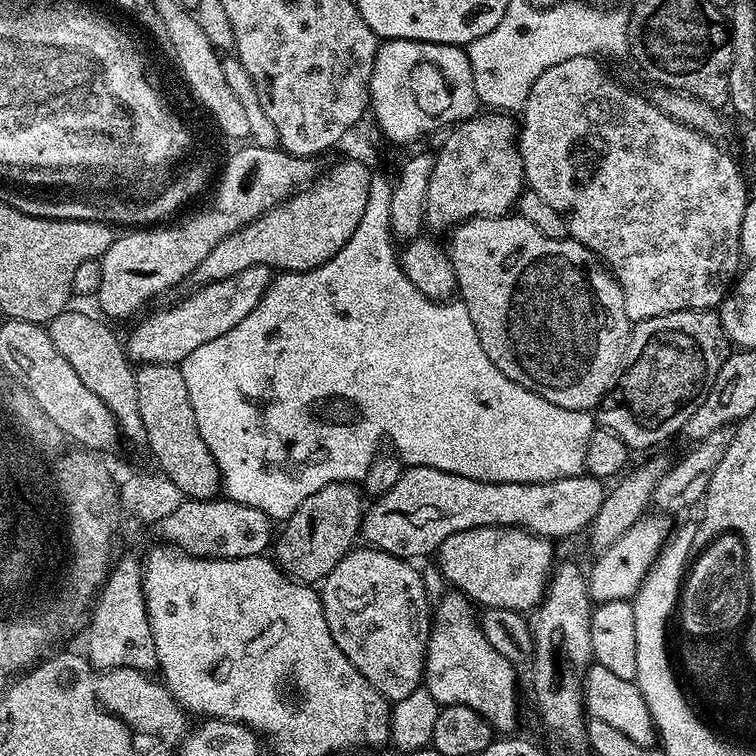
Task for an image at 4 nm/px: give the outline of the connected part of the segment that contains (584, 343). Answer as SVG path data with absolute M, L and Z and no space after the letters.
M518 214L473 216L472 219L455 225L450 235L452 241L446 244L446 251L449 259L452 260L454 274L457 275L458 296L463 300L466 310L470 310L470 322L474 322L478 342L482 342L482 350L486 350L486 358L490 358L490 362L494 362L494 366L498 366L498 370L502 370L506 378L518 382L523 388L538 394L546 402L554 402L554 406L562 406L566 410L575 412L595 409L615 388L620 373L624 371L624 355L628 352L628 339L633 326L633 321L629 320L626 314L624 291L620 289L616 277L605 267L600 257L594 255L585 244L579 244L574 239L546 238L546 234L542 234L542 230L534 226L534 222L526 222L526 218Z

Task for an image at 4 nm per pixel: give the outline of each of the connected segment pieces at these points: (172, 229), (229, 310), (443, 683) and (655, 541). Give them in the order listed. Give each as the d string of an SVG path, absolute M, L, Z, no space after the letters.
M249 143L237 148L240 149L225 164L223 161L210 195L197 212L181 215L176 220L181 219L177 224L168 222L163 226L144 226L139 230L125 231L128 232L125 236L117 235L110 250L99 259L102 286L98 286L94 300L100 303L105 317L130 316L147 300L170 291L183 280L187 281L198 262L202 262L202 258L206 258L222 238L254 222L301 188L307 188L322 171L319 159L291 156L279 146L263 148Z
M250 266L246 270L238 270L230 278L222 278L218 282L197 287L196 292L181 298L177 304L169 308L160 308L152 312L132 333L126 336L126 356L129 361L140 364L175 364L184 363L184 359L198 346L206 346L206 342L214 342L214 338L222 338L226 330L234 330L254 306L262 300L266 290L274 279L273 269L266 266Z
M448 590L441 598L440 605L435 605L422 684L437 704L470 706L470 710L478 710L478 714L482 714L482 718L486 718L486 722L490 722L497 733L512 734L516 728L516 672L512 669L513 661L498 654L498 650L486 640L477 613L472 613L472 608L474 609L473 601L459 590Z
M645 514L641 520L634 522L618 542L595 557L596 561L592 564L592 572L587 573L588 593L591 594L593 601L603 602L605 600L632 600L643 580L650 571L652 564L660 557L664 551L668 535L674 528L673 522L664 514Z

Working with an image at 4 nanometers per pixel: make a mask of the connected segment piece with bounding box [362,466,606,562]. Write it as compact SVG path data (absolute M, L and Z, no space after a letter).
M430 466L405 467L402 478L386 490L384 496L377 496L367 505L362 536L374 549L380 549L398 559L416 562L419 556L431 557L450 538L462 530L481 528L482 526L512 526L524 528L539 536L557 538L583 533L592 519L598 514L606 495L603 479L581 474L570 478L558 478L550 482L537 484L519 484L518 482L482 482L474 478L462 478L462 474L450 474L446 470L434 470Z

